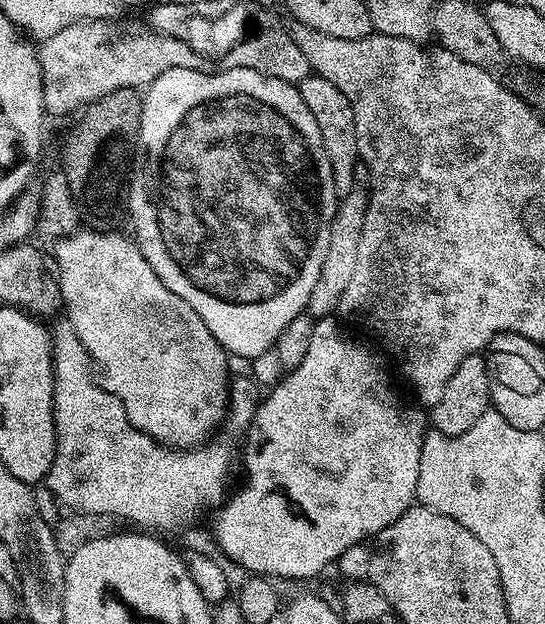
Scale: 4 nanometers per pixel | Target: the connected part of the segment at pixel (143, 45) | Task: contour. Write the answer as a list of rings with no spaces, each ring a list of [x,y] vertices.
[[[102,20],[66,24],[61,30],[57,30],[57,34],[38,45],[37,71],[43,86],[43,110],[48,117],[63,116],[71,111],[74,113],[92,100],[100,100],[102,96],[118,88],[142,89],[165,74],[165,70],[174,68],[198,72],[248,68],[293,85],[298,85],[300,80],[309,75],[305,54],[301,54],[297,42],[293,42],[286,31],[259,30],[263,32],[256,36],[255,33],[248,35],[247,39],[233,46],[233,50],[212,58],[203,56],[181,38],[166,36],[150,26],[131,28],[119,36],[118,30],[109,25],[110,23]]]

